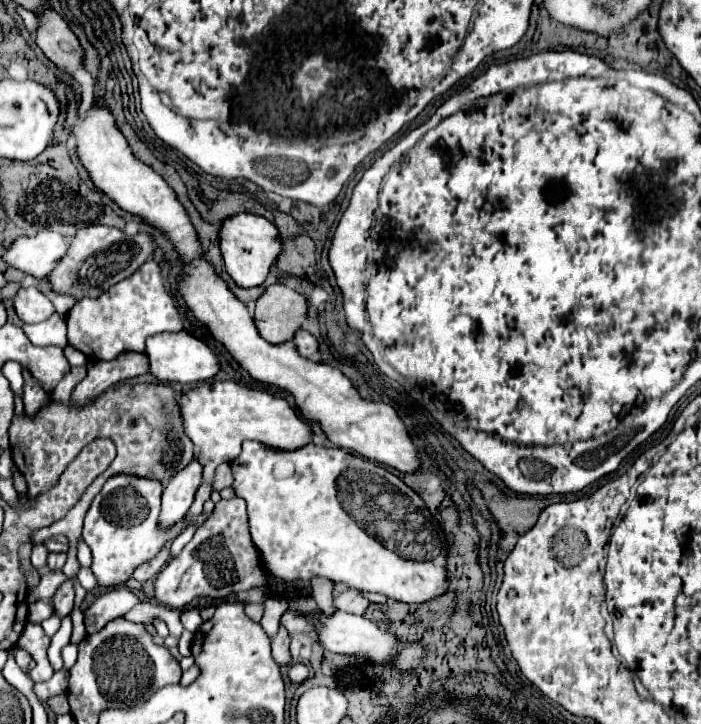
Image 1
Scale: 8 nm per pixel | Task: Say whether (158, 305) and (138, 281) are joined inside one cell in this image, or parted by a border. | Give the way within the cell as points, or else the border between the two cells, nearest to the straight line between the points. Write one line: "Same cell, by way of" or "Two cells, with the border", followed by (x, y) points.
Same cell, by way of (151, 294)

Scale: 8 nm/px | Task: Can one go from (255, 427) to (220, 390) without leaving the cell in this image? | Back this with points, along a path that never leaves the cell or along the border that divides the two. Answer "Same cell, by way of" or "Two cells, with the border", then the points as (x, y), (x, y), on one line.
Same cell, by way of (240, 426)

